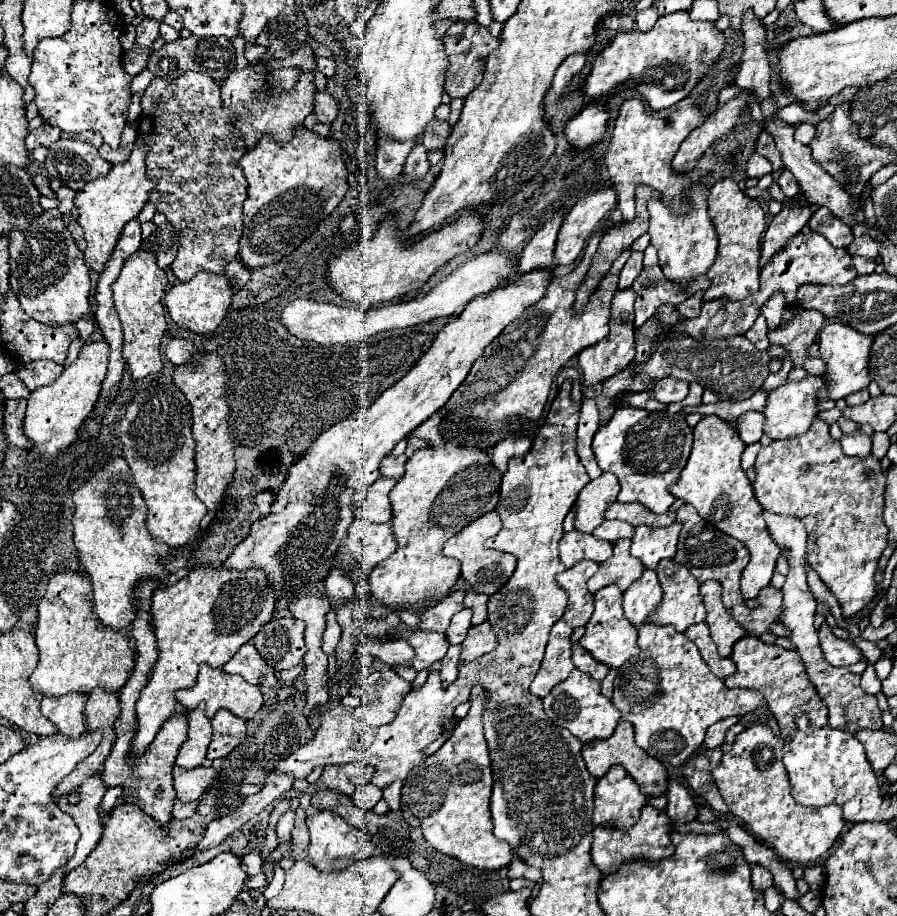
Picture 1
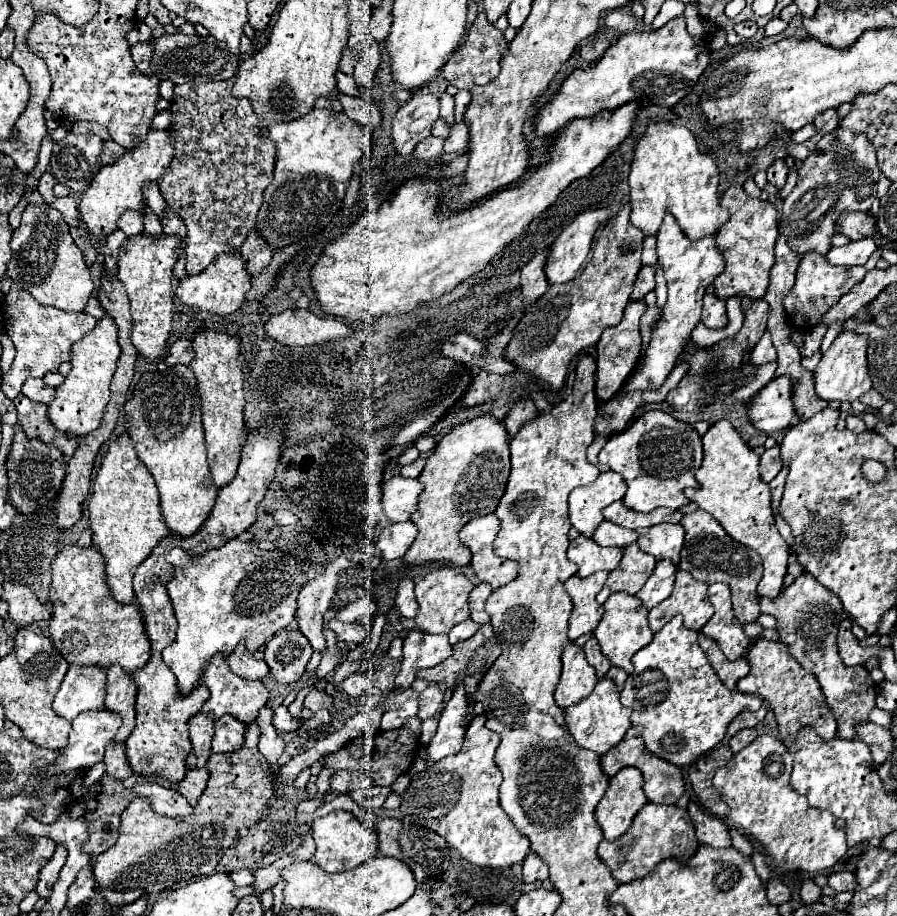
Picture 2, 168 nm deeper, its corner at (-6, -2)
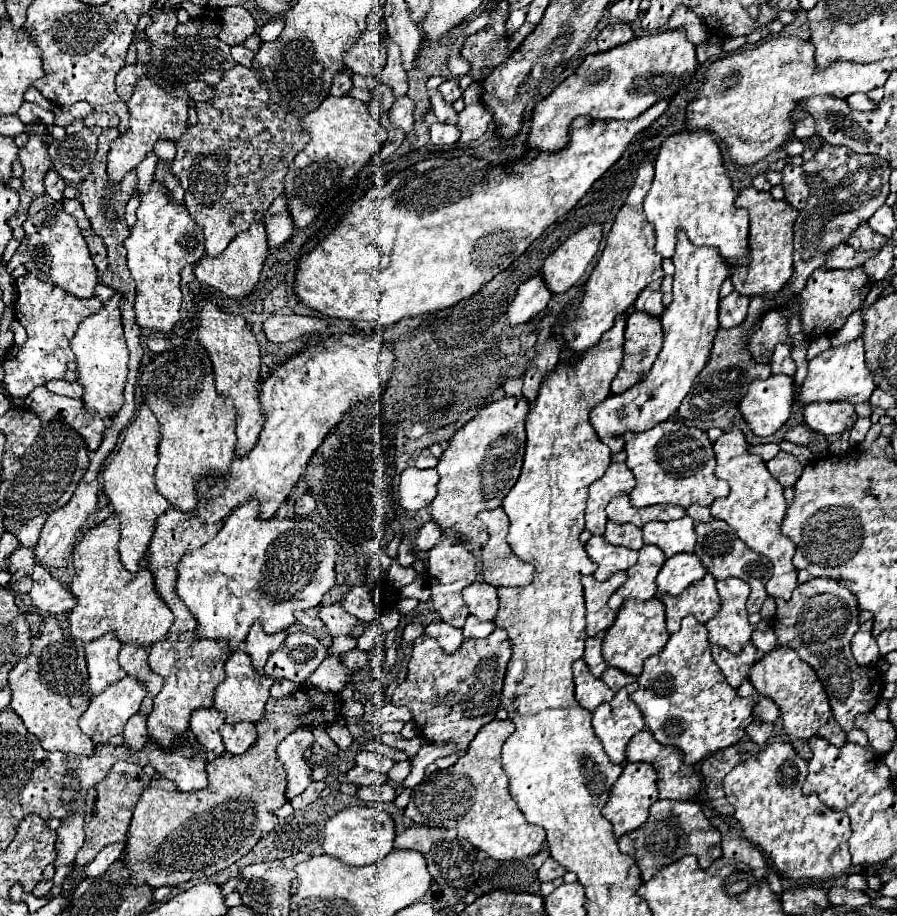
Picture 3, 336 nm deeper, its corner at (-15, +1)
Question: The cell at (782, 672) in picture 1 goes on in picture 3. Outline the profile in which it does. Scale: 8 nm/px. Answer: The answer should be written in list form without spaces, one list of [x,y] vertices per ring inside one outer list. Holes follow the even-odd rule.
[[[779,646],[773,652],[765,654],[749,670],[749,680],[761,696],[767,696],[773,700],[773,696],[777,698],[777,694],[781,694],[785,698],[785,700],[781,700],[781,704],[775,702],[781,708],[783,728],[797,726],[797,736],[801,736],[807,742],[809,742],[809,738],[819,736],[819,738],[825,738],[827,742],[831,742],[833,746],[845,744],[845,732],[833,720],[833,714],[831,714],[831,722],[827,722],[827,718],[829,718],[827,712],[831,712],[831,708],[827,702],[827,694],[825,694],[821,682],[817,680],[817,674],[813,672],[813,668],[809,664],[805,664],[801,658],[797,658],[795,650],[791,650],[787,646]]]

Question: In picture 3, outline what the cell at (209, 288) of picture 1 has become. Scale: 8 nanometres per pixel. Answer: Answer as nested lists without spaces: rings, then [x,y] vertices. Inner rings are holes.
[[[261,220],[261,222],[253,222],[253,226],[249,226],[249,230],[237,234],[233,238],[233,242],[219,256],[215,256],[215,258],[203,256],[195,264],[193,272],[200,283],[213,287],[230,298],[243,298],[259,282],[259,274],[261,274],[261,268],[263,268],[267,254],[269,254],[267,232],[265,232],[263,220]]]

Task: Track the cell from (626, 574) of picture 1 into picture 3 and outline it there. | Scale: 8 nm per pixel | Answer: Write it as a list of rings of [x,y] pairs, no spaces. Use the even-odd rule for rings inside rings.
[[[643,546],[639,550],[639,562],[627,570],[627,582],[611,596],[609,608],[613,612],[619,612],[625,600],[651,600],[655,598],[657,586],[655,578],[665,562],[665,554],[657,546]]]

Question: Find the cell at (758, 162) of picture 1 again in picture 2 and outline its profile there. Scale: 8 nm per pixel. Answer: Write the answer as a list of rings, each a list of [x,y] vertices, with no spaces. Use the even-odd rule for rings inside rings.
[[[784,159],[774,161],[774,163],[766,169],[766,175],[768,175],[768,183],[776,185],[778,189],[782,189],[784,183],[786,183],[786,175],[788,175],[788,167],[786,167]]]

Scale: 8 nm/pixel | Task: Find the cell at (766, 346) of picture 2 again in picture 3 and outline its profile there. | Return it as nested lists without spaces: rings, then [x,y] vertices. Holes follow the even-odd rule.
[[[777,344],[773,350],[773,358],[769,362],[773,374],[785,374],[795,376],[795,362],[791,360],[791,348],[787,344]]]

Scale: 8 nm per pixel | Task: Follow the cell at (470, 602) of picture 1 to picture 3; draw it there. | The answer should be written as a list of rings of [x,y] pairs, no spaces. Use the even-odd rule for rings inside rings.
[[[473,582],[463,588],[463,600],[473,616],[479,620],[493,620],[497,612],[497,590],[487,582]]]

